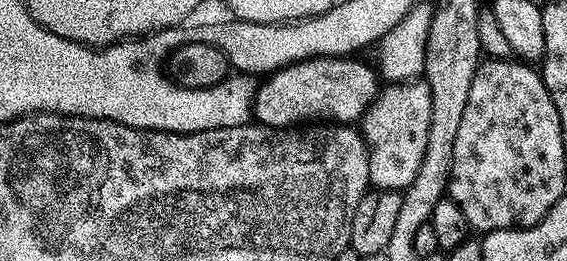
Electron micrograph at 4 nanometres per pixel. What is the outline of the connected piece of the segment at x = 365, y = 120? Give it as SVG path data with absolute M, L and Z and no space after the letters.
M424 80L387 85L362 115L360 133L370 148L370 181L377 189L401 192L416 180L428 148L431 120L432 92Z

